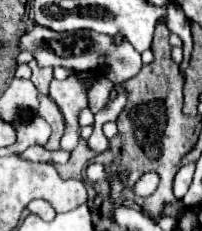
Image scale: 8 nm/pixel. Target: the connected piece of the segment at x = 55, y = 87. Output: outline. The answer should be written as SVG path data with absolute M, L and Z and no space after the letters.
M102 68L98 70L86 70L78 72L74 76L68 76L66 80L50 82L50 98L58 104L62 116L64 116L64 136L62 136L62 150L74 150L78 146L78 114L80 110L88 108L88 90L94 84L96 76L102 74Z

